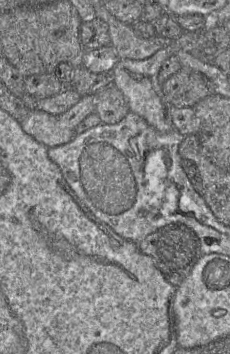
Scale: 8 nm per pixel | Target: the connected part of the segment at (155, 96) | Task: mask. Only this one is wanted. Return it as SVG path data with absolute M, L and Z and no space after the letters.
M184 31L178 38L170 39L172 44L167 48L158 50L151 57L144 60L119 59L110 73L112 85L117 87L124 95L130 112L139 115L157 131L166 133L173 129L169 114L170 106L164 99L162 85L158 81L159 71L162 64L170 56L175 55L177 50L190 50L195 44L201 32Z

